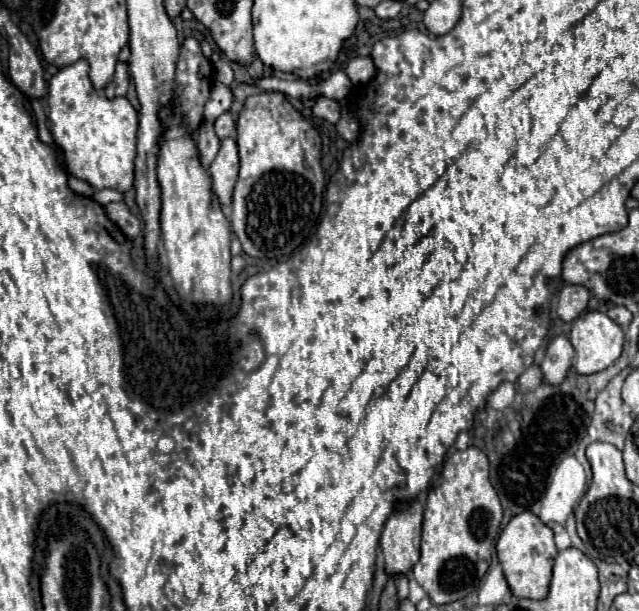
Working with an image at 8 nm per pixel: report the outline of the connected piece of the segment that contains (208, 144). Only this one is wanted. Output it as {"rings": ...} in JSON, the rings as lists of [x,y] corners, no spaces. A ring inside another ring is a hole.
{"rings":[[[206,121],[201,123],[195,134],[200,161],[208,169],[218,153],[220,139],[215,133],[214,126]]]}

